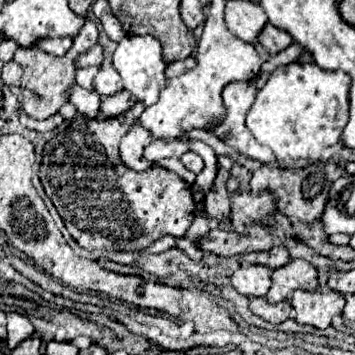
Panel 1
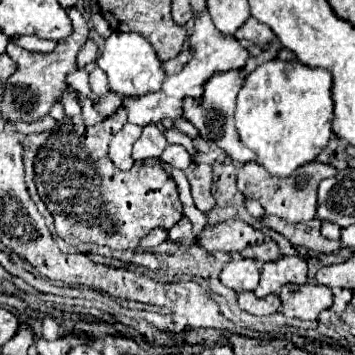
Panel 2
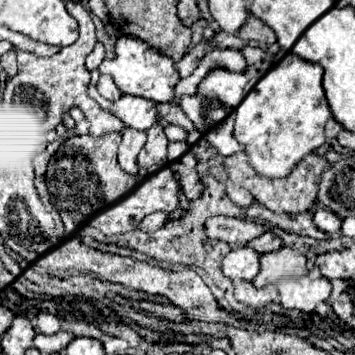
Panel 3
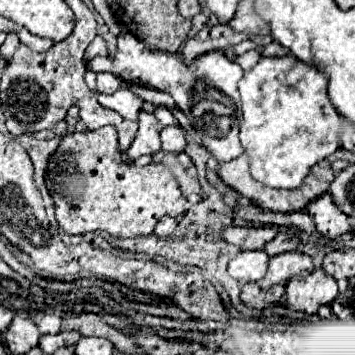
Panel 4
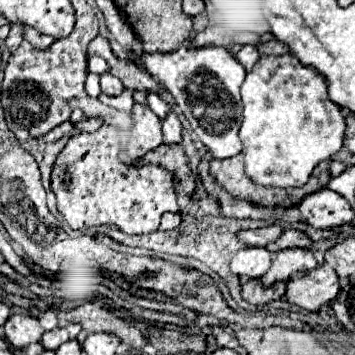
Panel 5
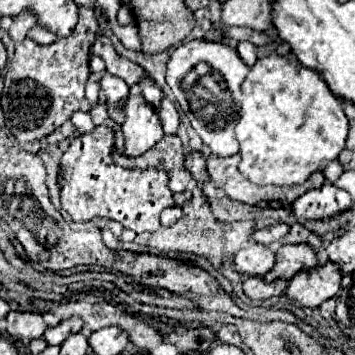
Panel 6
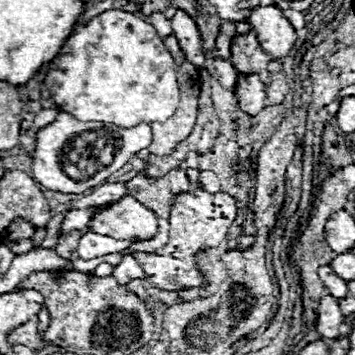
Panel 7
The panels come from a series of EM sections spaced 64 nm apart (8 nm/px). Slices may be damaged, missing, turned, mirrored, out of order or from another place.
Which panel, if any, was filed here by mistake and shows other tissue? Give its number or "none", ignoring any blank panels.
none

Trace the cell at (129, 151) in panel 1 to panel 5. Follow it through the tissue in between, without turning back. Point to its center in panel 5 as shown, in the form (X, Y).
(40, 88)

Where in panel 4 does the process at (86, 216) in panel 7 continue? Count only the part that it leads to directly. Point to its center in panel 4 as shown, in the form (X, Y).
(166, 118)

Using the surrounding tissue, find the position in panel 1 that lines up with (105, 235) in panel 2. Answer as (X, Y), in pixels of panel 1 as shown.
(118, 236)

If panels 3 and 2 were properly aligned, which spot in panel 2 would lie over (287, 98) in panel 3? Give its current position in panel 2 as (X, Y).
(293, 105)

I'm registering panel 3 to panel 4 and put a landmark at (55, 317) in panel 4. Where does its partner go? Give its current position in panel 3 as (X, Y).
(51, 313)

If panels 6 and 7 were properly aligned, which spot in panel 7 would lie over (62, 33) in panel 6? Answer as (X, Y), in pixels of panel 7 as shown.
(41, 302)

